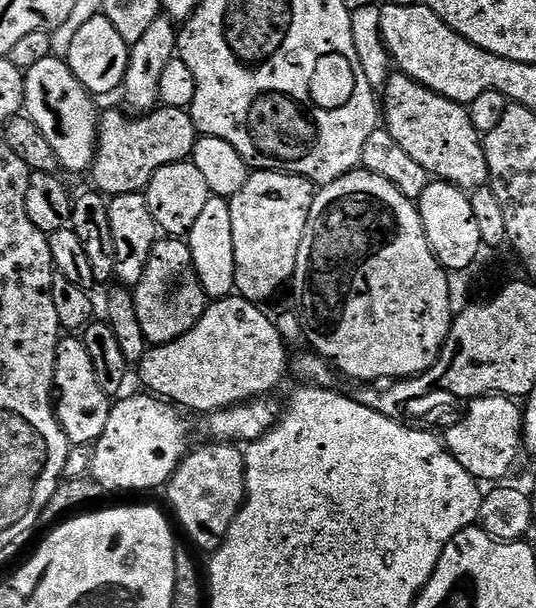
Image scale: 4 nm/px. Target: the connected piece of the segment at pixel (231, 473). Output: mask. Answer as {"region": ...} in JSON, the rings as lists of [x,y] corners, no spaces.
{"region":[[[209,444],[190,449],[167,483],[169,502],[173,505],[172,517],[176,525],[185,529],[185,534],[197,546],[206,552],[217,549],[219,540],[224,539],[231,524],[237,519],[241,507],[245,505],[245,456],[242,447],[237,444]]]}

